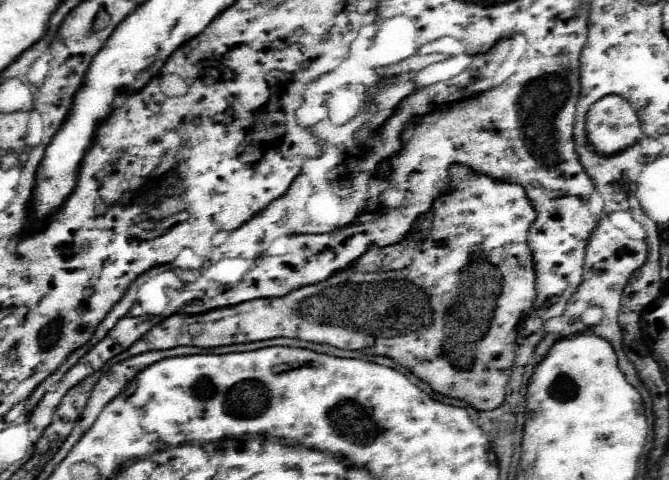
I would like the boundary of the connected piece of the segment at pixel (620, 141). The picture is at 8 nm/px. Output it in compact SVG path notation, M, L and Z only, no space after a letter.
M605 95L587 113L587 139L597 153L617 153L643 137L637 113L619 95Z

